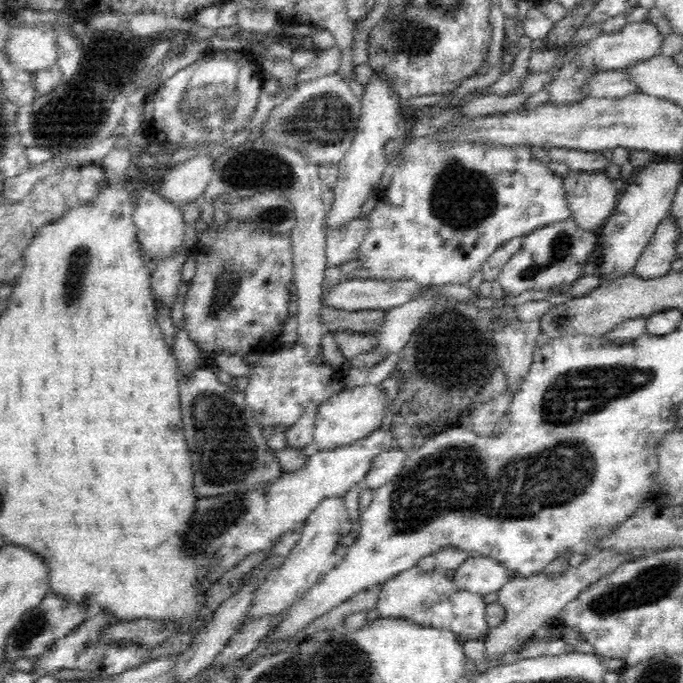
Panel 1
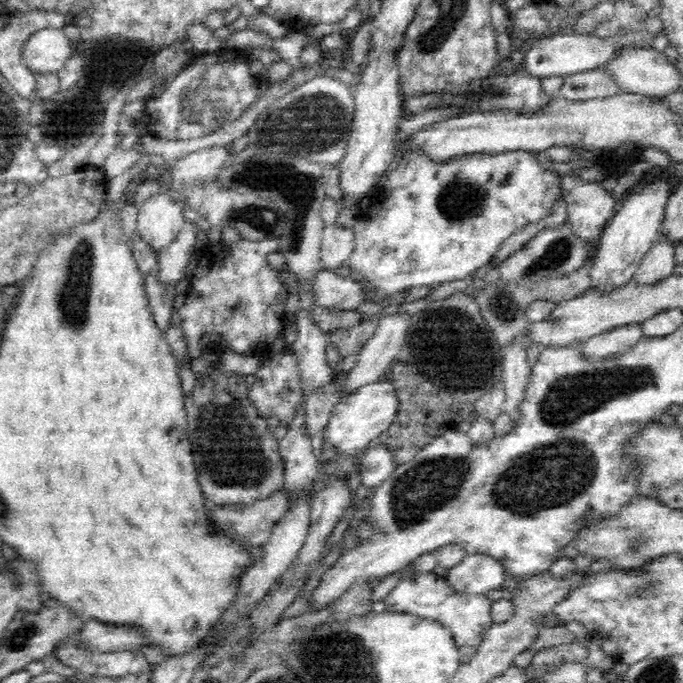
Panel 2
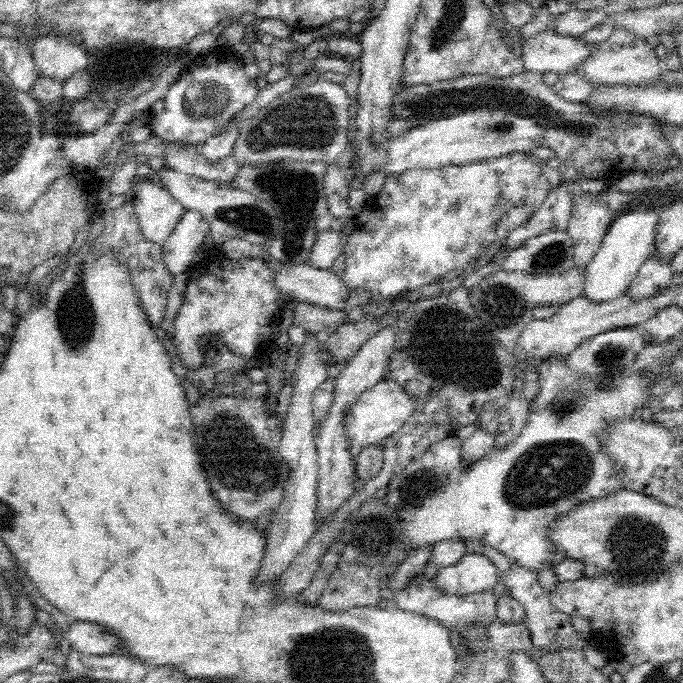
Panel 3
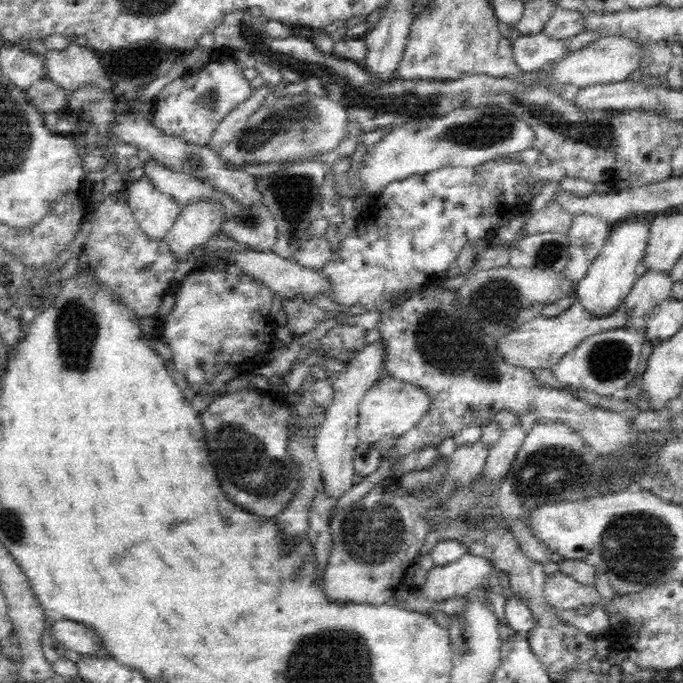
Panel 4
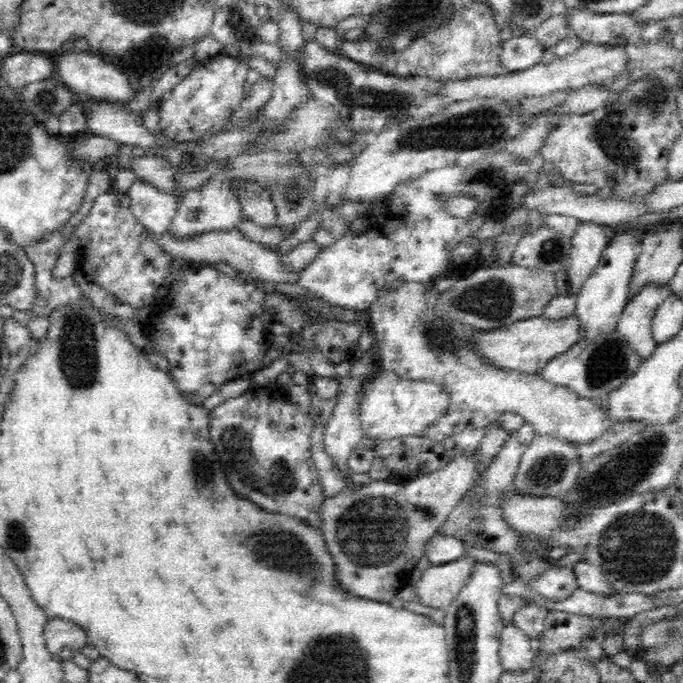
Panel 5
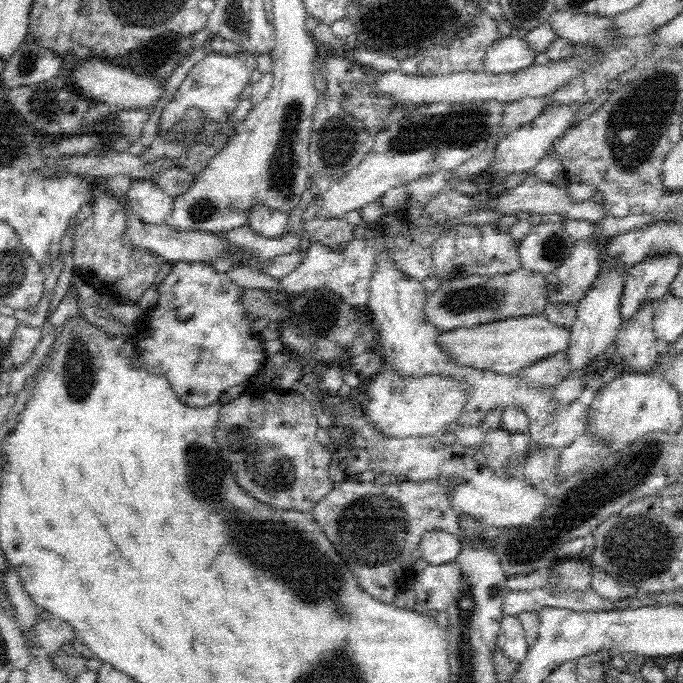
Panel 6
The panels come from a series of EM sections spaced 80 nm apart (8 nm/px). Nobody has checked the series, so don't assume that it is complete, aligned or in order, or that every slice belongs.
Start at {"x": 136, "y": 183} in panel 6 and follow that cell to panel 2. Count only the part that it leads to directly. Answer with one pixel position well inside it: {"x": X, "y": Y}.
{"x": 159, "y": 220}

